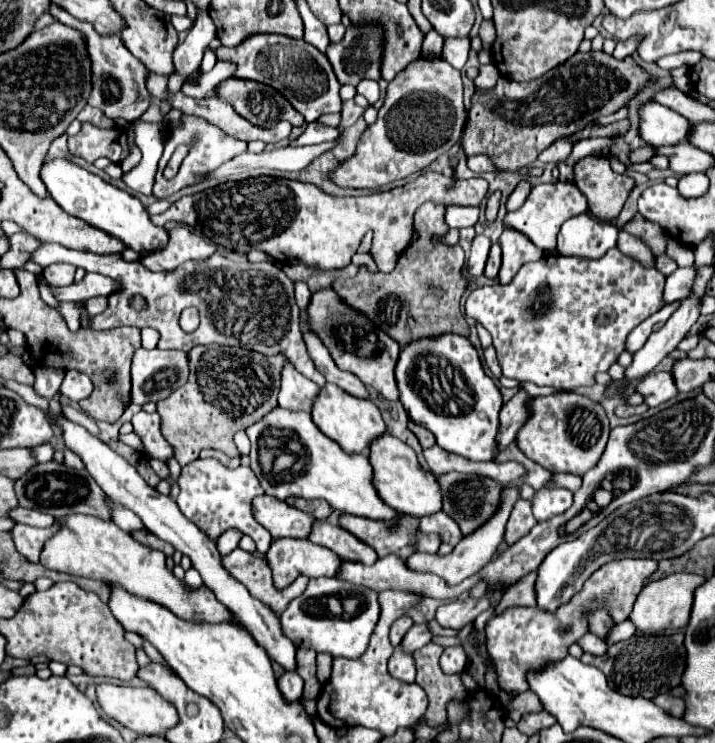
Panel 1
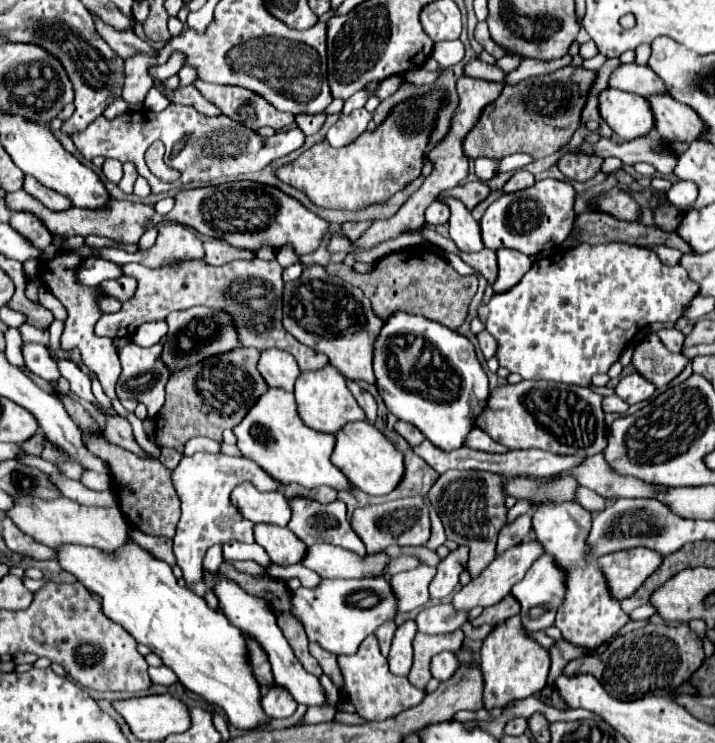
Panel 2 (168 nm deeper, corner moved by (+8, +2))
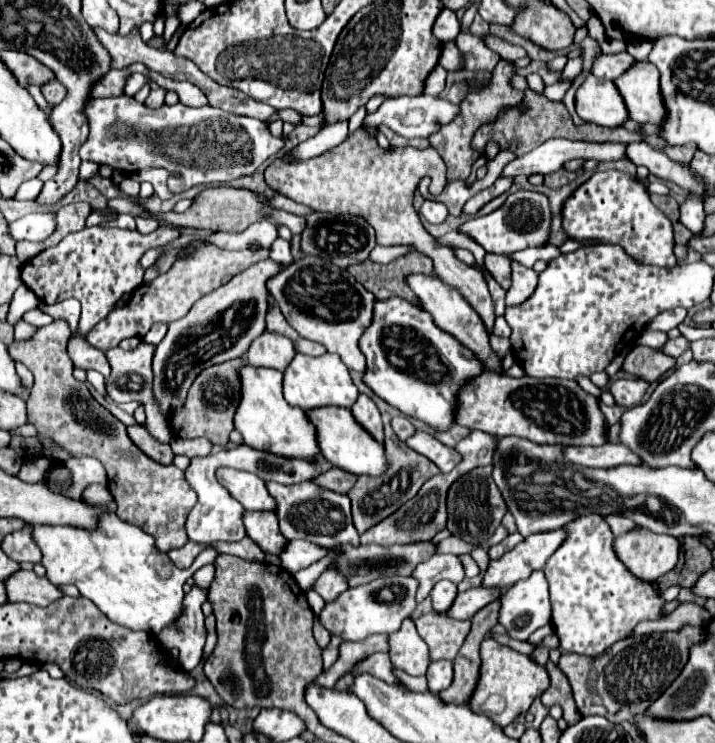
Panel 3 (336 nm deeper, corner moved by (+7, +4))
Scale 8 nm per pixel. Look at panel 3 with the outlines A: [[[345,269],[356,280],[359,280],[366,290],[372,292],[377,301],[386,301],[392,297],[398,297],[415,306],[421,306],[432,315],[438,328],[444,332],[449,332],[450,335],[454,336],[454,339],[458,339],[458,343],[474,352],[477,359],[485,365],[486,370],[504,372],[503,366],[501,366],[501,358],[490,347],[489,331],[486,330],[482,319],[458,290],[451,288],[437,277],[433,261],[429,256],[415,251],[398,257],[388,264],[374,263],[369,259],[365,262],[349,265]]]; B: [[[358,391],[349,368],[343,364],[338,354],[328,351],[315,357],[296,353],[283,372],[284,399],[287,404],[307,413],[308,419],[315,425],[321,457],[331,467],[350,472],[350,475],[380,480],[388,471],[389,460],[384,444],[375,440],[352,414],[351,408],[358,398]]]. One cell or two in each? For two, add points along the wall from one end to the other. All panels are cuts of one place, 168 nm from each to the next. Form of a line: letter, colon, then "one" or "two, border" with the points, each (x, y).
A: two, border (436, 277), (414, 273), (406, 279), (408, 286), (421, 305)
B: two, border (350, 409), (339, 406), (323, 406), (316, 407), (307, 413)

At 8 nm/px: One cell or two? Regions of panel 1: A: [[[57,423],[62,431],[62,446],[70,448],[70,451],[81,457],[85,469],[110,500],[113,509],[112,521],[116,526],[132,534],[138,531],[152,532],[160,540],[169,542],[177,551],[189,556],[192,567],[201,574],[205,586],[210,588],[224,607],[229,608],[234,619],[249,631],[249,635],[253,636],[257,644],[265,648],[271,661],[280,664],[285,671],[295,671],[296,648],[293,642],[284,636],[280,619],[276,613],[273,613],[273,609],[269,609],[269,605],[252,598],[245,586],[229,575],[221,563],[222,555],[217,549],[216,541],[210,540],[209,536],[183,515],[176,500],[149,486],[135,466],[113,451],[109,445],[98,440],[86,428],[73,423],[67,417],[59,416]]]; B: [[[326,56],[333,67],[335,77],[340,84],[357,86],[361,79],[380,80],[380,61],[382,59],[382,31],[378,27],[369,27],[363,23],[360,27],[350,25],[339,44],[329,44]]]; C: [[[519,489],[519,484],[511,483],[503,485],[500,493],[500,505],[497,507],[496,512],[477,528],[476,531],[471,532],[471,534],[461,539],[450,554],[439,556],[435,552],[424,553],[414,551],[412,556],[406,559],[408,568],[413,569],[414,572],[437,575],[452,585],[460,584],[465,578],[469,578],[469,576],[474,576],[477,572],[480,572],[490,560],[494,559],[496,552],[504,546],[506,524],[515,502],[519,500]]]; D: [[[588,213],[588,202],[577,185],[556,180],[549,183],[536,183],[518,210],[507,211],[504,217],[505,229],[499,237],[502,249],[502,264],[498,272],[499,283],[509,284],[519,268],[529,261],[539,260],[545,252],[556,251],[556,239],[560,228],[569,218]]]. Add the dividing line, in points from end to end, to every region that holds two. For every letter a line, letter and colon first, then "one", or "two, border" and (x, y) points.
A: two, border (110, 501), (115, 501), (127, 507), (147, 530)
B: one
C: one
D: two, border (505, 227), (509, 226), (520, 231), (544, 252)

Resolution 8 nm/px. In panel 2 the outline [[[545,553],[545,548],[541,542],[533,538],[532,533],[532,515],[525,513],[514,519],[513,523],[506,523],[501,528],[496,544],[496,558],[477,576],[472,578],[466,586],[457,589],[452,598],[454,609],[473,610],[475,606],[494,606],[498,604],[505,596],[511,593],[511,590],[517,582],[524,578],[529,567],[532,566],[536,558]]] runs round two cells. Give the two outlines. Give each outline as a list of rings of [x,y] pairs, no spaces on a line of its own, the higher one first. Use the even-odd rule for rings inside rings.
[[[525,513],[514,519],[513,523],[506,523],[501,528],[496,544],[496,555],[506,552],[507,549],[522,544],[533,538],[532,515]]]
[[[530,538],[525,540],[522,544],[517,544],[507,549],[506,552],[496,555],[496,558],[477,576],[472,578],[466,586],[457,589],[455,596],[452,598],[454,609],[456,610],[473,610],[475,606],[494,606],[498,604],[505,596],[511,593],[511,590],[517,582],[524,578],[525,573],[528,572],[529,567],[532,566],[536,558],[541,557],[545,553],[545,548],[537,539]]]

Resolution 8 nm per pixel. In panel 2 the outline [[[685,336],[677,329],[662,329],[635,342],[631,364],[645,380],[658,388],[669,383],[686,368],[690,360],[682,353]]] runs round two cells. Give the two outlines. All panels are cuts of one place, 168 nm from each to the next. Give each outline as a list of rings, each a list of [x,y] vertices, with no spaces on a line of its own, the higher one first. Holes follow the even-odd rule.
[[[662,329],[656,332],[665,349],[673,353],[682,353],[685,336],[677,329]]]
[[[656,333],[648,334],[648,336],[645,336],[641,341],[635,342],[633,346],[635,349],[631,364],[635,367],[637,373],[643,376],[645,380],[654,384],[656,389],[668,388],[669,383],[671,383],[690,362],[688,358],[685,358],[683,353],[673,353],[665,349],[665,345],[663,345]]]

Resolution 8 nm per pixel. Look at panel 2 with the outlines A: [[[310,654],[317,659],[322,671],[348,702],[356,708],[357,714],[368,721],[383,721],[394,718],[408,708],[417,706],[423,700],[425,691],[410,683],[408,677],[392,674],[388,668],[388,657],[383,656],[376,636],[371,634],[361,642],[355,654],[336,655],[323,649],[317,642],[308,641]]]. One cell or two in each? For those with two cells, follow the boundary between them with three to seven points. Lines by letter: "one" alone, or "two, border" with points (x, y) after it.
A: two, border (338, 655), (337, 665), (343, 678), (340, 691)

